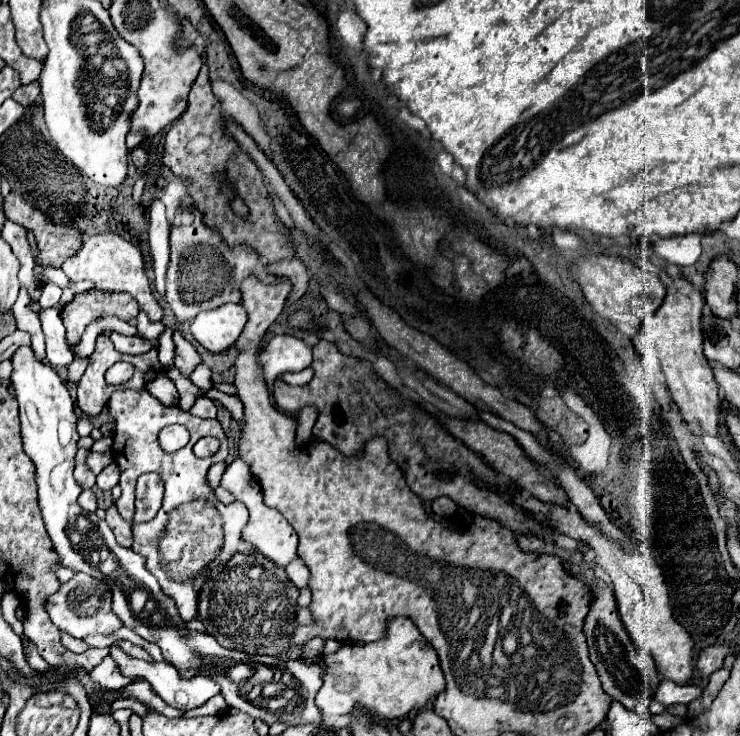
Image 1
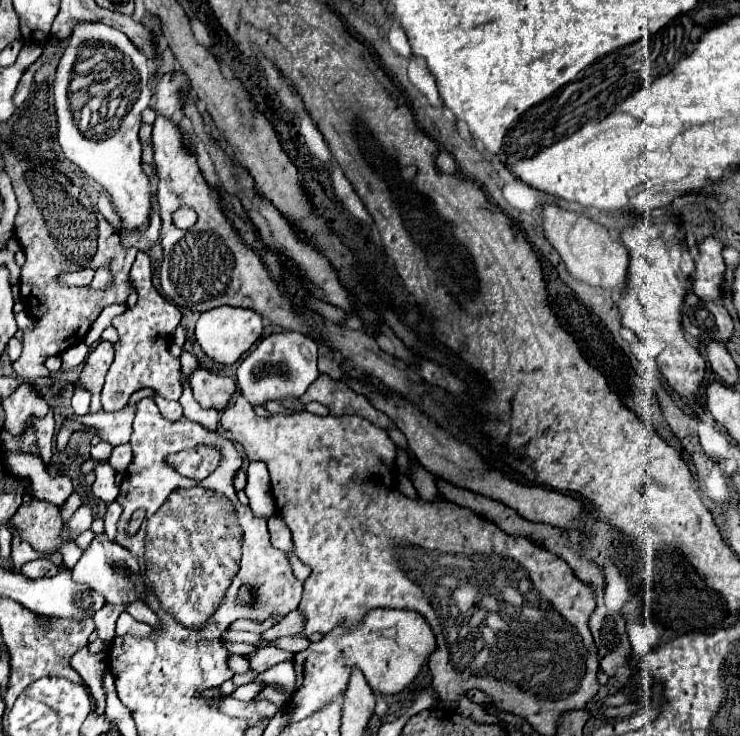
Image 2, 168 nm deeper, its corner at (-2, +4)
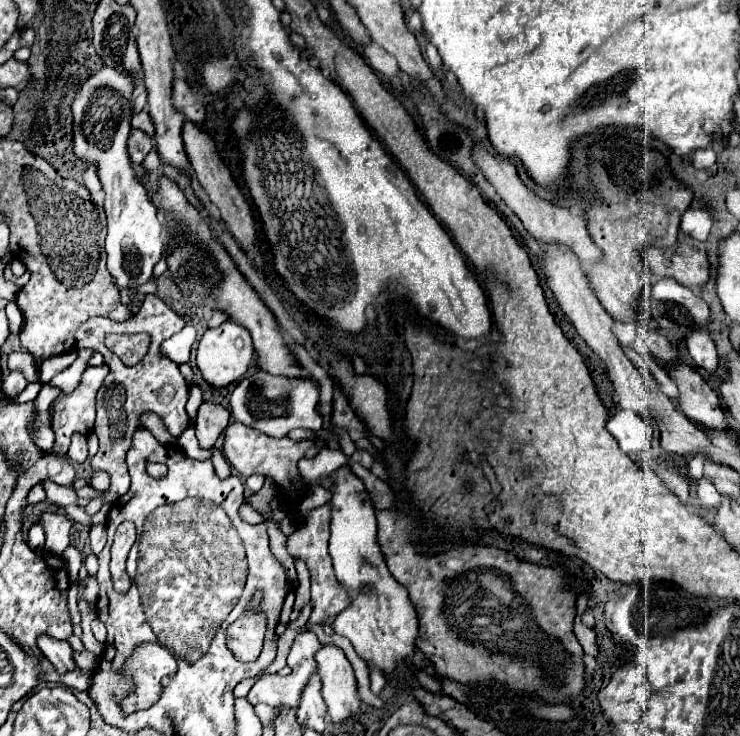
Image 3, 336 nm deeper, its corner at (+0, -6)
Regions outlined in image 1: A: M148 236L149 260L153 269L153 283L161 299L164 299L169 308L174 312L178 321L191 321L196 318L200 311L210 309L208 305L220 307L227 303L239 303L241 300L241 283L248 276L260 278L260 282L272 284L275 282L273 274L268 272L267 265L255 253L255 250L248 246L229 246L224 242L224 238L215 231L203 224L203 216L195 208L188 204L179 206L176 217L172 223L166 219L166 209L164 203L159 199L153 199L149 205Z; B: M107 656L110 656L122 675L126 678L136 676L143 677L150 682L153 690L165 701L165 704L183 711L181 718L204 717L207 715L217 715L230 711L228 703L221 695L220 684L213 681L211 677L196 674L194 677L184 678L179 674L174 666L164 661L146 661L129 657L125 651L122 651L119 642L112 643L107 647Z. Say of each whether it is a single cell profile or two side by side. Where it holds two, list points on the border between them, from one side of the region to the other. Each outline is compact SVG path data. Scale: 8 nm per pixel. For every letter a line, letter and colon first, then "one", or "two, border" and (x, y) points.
A: two, border (170, 223), (168, 228), (168, 263), (164, 281), (165, 299)
B: two, border (220, 693), (210, 697), (199, 706), (183, 712)

